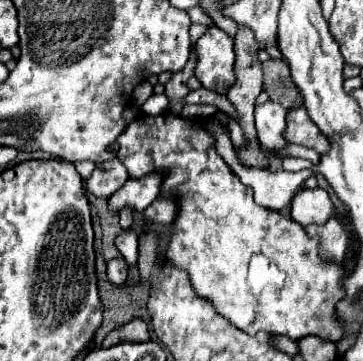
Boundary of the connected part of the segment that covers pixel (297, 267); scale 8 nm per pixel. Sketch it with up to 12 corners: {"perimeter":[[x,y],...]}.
{"perimeter":[[172,112],[120,134],[180,196],[166,258],[248,334],[338,342],[344,268]]}

